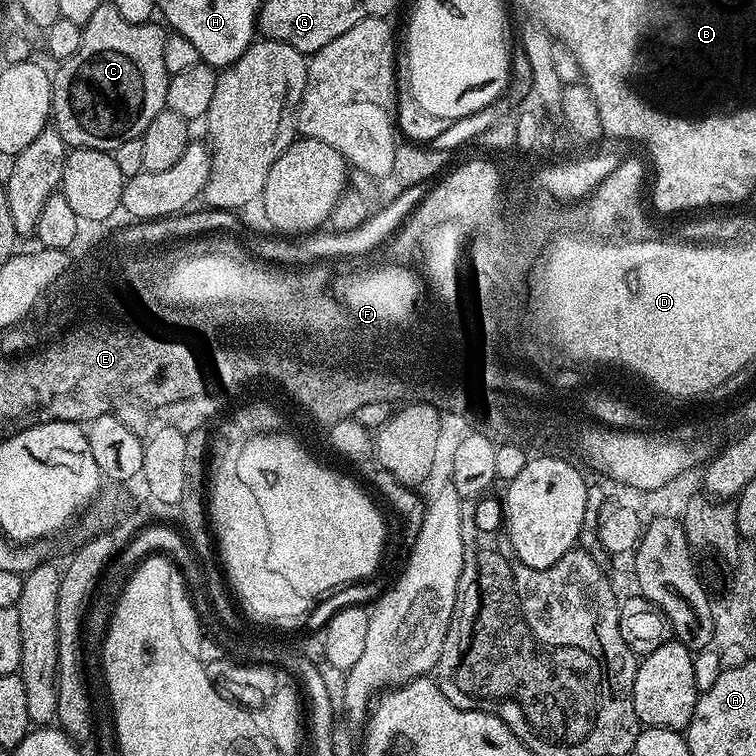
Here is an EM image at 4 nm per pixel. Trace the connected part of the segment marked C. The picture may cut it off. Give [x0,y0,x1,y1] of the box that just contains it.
[50,2,169,153]

